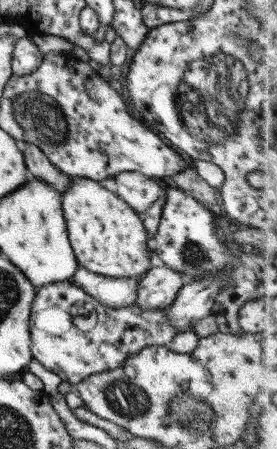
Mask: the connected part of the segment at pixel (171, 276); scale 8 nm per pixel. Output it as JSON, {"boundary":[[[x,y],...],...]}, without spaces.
{"boundary":[[[165,265],[153,267],[137,283],[137,294],[133,303],[143,310],[165,308],[172,304],[181,285],[181,274],[169,270]]]}

